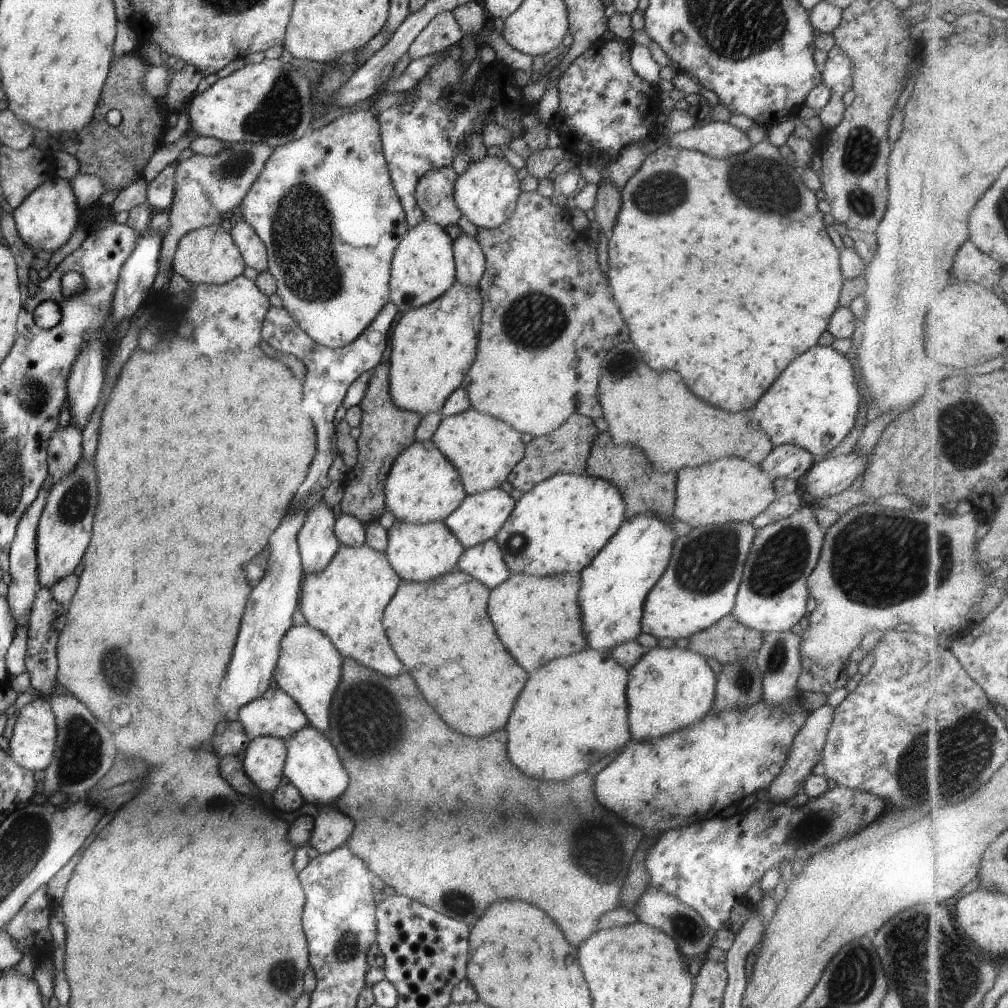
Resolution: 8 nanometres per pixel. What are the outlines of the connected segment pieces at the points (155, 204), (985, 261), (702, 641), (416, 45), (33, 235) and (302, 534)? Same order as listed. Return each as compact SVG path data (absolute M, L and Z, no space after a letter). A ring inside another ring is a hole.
M176 162L165 166L152 180L147 181L146 202L152 211L168 210L174 193Z
M969 239L958 252L952 270L955 279L981 281L985 288L991 289L1000 286L1003 265Z
M727 613L710 627L690 634L687 649L703 658L715 658L722 665L757 654L762 639L763 634L743 626L731 613Z
M451 11L438 12L415 35L406 55L413 59L443 51L459 42L463 35Z
M55 176L34 188L23 202L12 210L12 218L27 252L47 256L67 241L78 222L79 213L70 182Z
M321 498L307 509L303 524L296 534L303 576L319 572L334 555L340 545L334 535L336 509L329 507Z

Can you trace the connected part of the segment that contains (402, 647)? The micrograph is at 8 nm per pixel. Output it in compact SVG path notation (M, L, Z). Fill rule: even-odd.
M460 570L443 573L443 576L437 575L437 578L427 582L401 582L397 586L397 592L385 606L381 620L395 656L399 658L403 668L407 668L407 672L413 676L425 700L435 708L435 712L445 720L445 724L467 736L483 736L483 732L501 728L507 722L511 704L519 694L519 688L527 680L527 672L519 664L515 664L515 660L511 660L487 618L487 594L489 590L481 582L473 580ZM445 660L463 660L463 674L455 676L449 682L443 682L435 674L435 668Z

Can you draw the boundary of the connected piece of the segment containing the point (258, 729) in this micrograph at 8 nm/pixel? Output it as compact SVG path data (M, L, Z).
M277 686L268 688L259 698L246 702L239 707L237 721L249 740L265 735L283 739L292 732L298 731L303 725L309 725L306 716L301 712L297 703Z

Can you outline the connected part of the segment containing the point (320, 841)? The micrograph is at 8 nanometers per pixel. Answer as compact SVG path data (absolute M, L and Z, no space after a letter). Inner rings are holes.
M313 806L313 828L308 838L311 848L319 853L329 852L339 845L346 843L348 836L354 827L353 821L335 806Z

